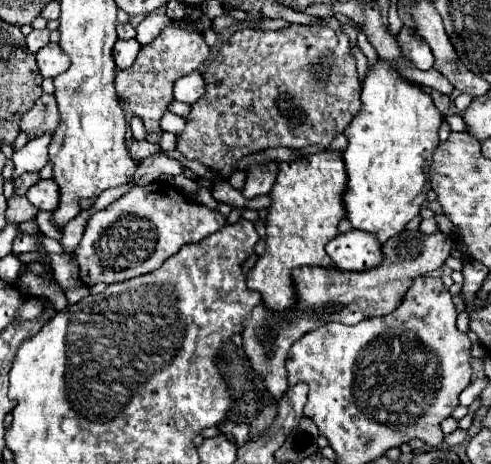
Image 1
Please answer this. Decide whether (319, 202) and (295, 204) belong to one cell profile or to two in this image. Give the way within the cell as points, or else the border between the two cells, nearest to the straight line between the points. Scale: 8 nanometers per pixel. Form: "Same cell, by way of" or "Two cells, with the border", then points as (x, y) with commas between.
Same cell, by way of (304, 208)

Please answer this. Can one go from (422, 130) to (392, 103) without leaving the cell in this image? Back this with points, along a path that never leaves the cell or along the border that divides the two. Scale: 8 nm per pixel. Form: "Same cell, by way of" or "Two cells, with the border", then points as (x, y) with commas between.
Same cell, by way of (420, 133)

